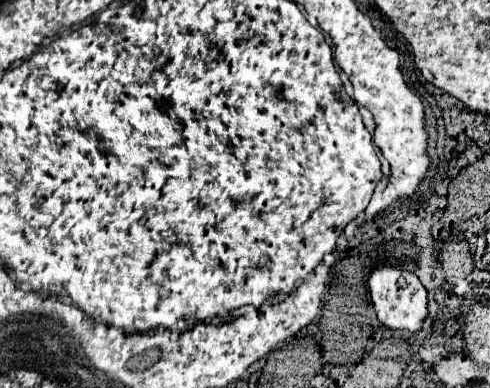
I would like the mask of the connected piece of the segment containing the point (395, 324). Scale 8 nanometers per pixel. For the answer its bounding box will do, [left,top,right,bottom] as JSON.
[369,264,429,334]

